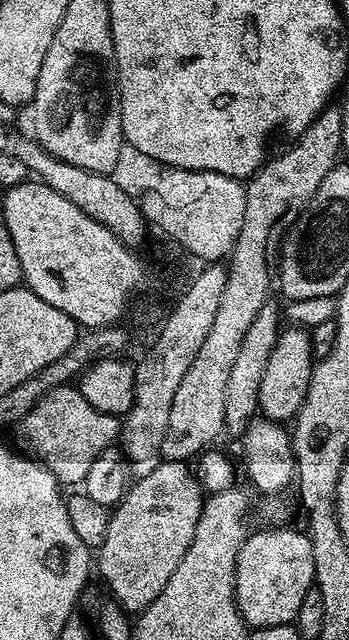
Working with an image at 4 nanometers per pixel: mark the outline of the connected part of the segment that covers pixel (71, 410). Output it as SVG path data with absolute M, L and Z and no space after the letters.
M69 385L46 393L46 397L20 420L18 430L21 441L28 446L27 454L50 469L59 483L80 485L86 473L90 473L90 465L119 440L122 423L117 416L94 409L94 405L82 397L79 386Z

